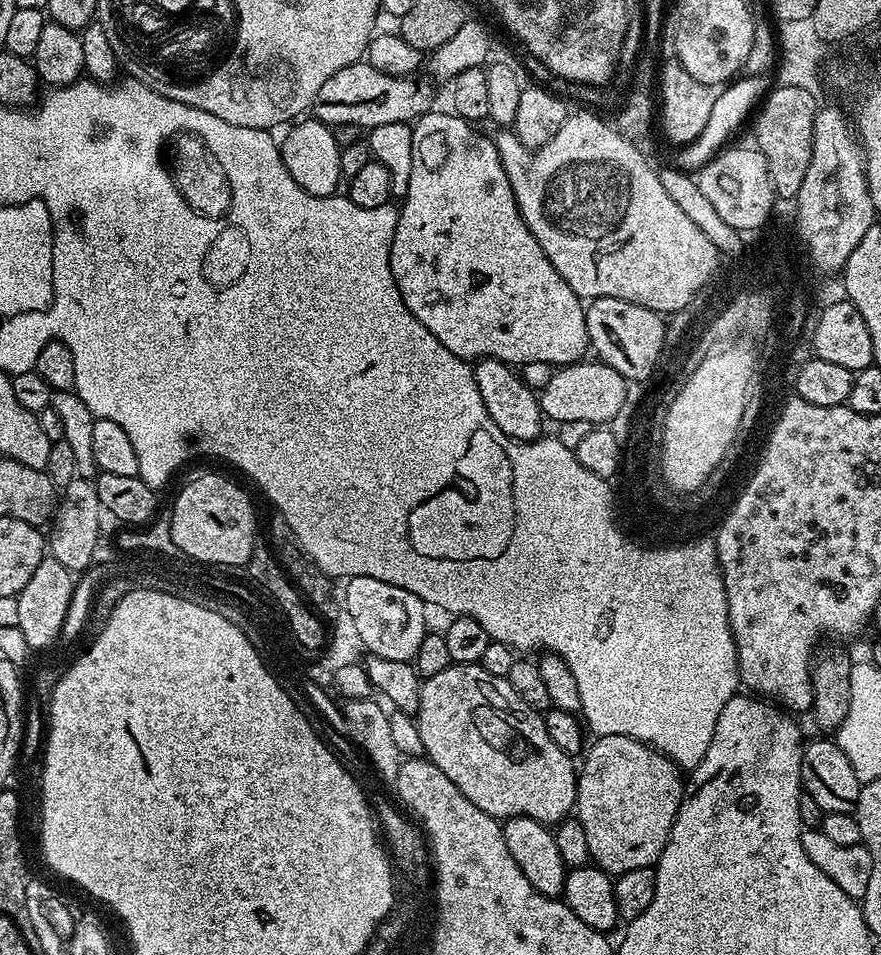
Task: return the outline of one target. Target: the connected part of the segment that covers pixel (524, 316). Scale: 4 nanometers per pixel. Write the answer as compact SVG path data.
M429 110L415 121L412 129L414 138L414 170L410 170L410 186L408 192L402 197L399 205L398 226L394 230L394 242L390 246L390 270L396 279L398 290L414 318L450 350L458 358L475 362L485 358L489 360L501 360L503 364L523 366L530 362L546 362L553 366L575 364L585 359L584 351L589 351L588 331L586 330L586 318L584 317L585 301L570 286L566 286L566 278L554 270L554 262L546 258L542 246L538 246L538 238L530 234L526 222L520 213L518 202L514 196L514 190L510 186L510 178L502 166L502 158L496 149L495 139L483 136L475 132L473 125L461 116L451 111L436 112Z

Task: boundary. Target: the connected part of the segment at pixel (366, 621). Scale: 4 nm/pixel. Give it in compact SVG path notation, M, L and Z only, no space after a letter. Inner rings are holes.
M350 576L345 584L348 585L342 588L342 608L353 620L365 649L373 656L394 662L415 661L418 646L422 646L426 634L424 601L402 586L390 586L390 582L378 582L378 578Z

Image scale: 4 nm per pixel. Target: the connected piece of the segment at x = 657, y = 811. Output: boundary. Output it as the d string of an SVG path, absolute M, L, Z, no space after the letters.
M601 736L593 739L583 760L584 765L579 765L576 777L574 816L582 822L582 830L586 830L591 863L613 878L630 870L653 867L670 838L680 803L684 801L686 780L680 777L683 776L682 770L669 756L629 736Z

